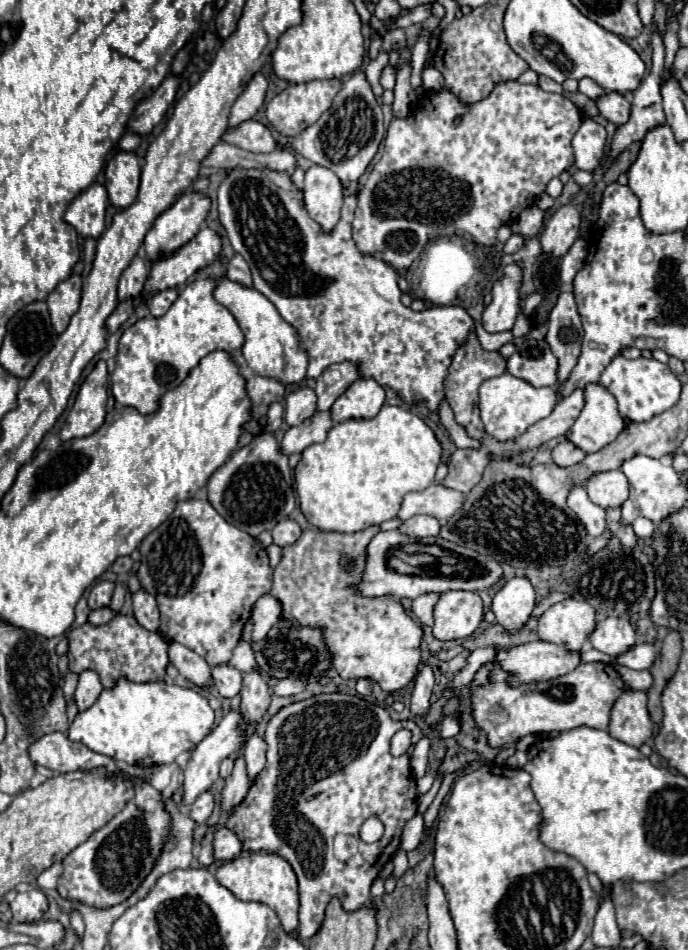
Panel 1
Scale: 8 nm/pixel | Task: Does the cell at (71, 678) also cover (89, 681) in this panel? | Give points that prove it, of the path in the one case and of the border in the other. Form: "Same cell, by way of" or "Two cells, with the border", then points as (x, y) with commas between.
Two cells, with the border (73, 699), (79, 675)

